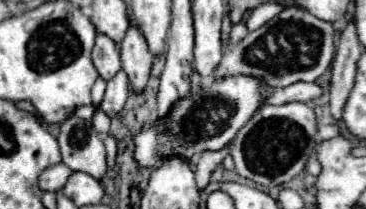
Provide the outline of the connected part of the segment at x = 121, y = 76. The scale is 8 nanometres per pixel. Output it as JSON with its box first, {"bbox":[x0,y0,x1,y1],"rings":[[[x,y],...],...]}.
{"bbox":[99,70,129,116],"rings":[[[119,70],[117,76],[107,82],[107,92],[105,92],[105,98],[103,98],[103,102],[99,106],[107,116],[115,116],[123,108],[127,96],[129,96],[127,74],[123,70]]]}

